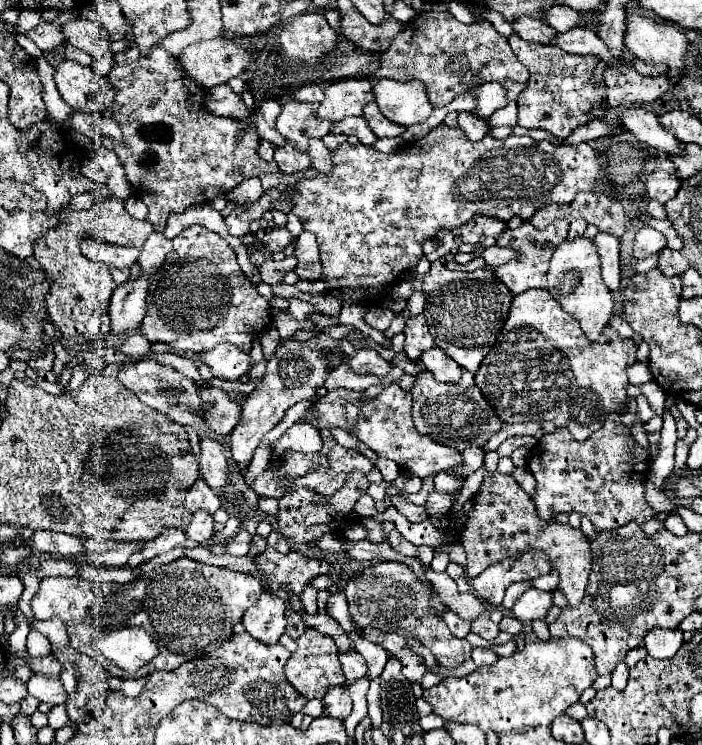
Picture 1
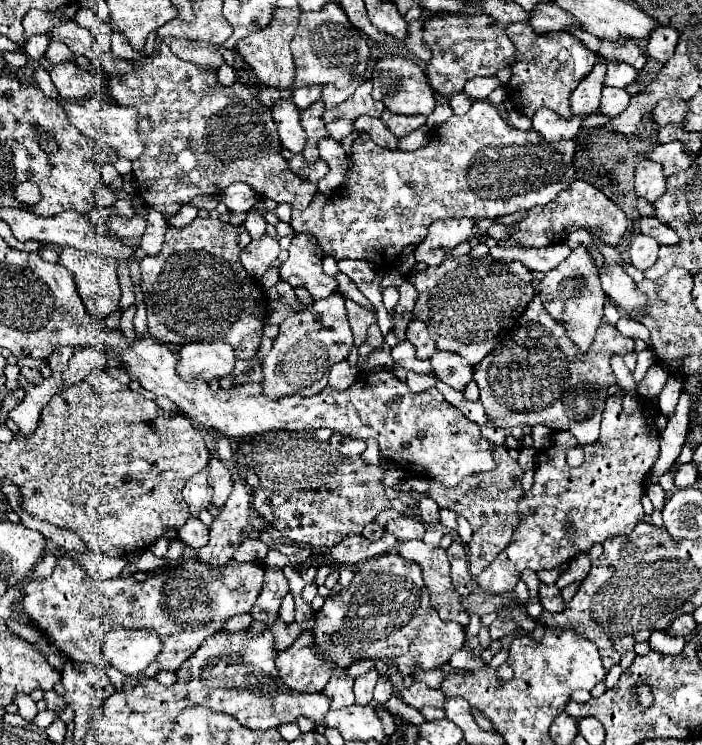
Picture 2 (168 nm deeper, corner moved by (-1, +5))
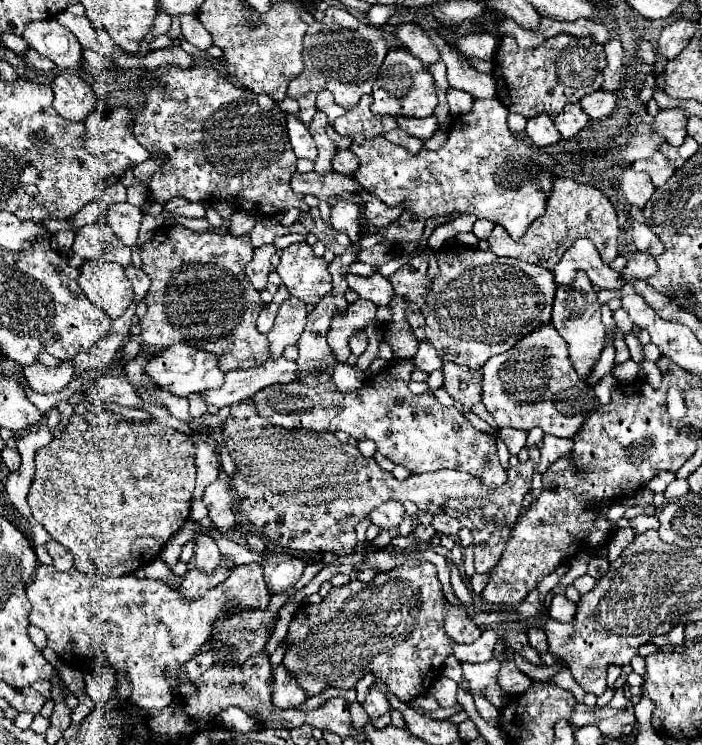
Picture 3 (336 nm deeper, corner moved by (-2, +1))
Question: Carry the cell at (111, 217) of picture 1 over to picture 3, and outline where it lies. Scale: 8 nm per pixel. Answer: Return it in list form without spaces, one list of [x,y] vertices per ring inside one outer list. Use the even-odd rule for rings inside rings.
[[[85,260],[77,282],[85,296],[113,320],[133,302],[133,288],[121,264],[109,260]]]

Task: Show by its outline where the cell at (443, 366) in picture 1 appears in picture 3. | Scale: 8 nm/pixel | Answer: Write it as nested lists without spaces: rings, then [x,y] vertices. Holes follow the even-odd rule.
[[[453,362],[443,364],[445,374],[445,390],[463,406],[471,408],[473,404],[481,402],[481,370],[471,370],[467,366],[459,366]]]

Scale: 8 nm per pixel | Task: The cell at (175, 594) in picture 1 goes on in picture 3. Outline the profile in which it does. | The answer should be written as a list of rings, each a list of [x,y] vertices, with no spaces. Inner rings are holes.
[[[257,562],[243,564],[233,568],[231,576],[209,590],[203,598],[195,602],[187,602],[179,590],[165,586],[161,580],[139,580],[135,576],[119,576],[119,578],[95,578],[83,576],[75,568],[69,572],[59,572],[55,566],[39,566],[33,582],[27,586],[27,598],[33,606],[29,614],[29,622],[39,626],[47,634],[47,646],[59,654],[61,660],[71,662],[71,654],[78,659],[85,659],[89,670],[113,668],[117,674],[127,672],[133,682],[131,702],[139,708],[163,710],[173,702],[171,688],[167,684],[169,676],[179,676],[179,668],[199,654],[199,648],[211,636],[211,622],[215,618],[233,614],[235,602],[247,608],[267,608],[271,600],[271,592],[263,580],[263,568]]]

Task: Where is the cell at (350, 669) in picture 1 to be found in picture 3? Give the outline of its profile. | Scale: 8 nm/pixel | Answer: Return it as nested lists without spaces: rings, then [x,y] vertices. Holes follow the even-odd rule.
[[[369,688],[367,700],[363,702],[363,708],[365,708],[365,712],[367,712],[371,718],[379,718],[379,716],[383,716],[383,714],[389,712],[389,702],[387,702],[385,694],[381,694],[381,692],[375,690],[375,688]]]

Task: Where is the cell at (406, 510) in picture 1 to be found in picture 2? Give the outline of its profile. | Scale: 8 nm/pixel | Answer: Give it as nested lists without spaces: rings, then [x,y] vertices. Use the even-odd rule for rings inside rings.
[[[424,496],[420,500],[418,510],[420,510],[420,520],[424,524],[436,524],[438,522],[438,504],[430,496]]]

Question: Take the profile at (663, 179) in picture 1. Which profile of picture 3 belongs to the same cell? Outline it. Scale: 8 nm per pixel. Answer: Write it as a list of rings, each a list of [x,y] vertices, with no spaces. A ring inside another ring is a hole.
[[[627,168],[623,172],[621,188],[623,188],[623,194],[625,194],[627,202],[637,206],[637,208],[643,208],[647,204],[647,200],[651,198],[653,190],[655,190],[651,178],[643,172],[635,172],[633,168]]]

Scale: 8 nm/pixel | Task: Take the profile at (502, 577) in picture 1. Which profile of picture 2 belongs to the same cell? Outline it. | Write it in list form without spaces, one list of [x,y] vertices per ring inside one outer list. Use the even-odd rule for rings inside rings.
[[[622,394],[610,396],[602,414],[600,438],[582,446],[586,454],[584,464],[572,468],[566,462],[566,452],[576,446],[578,442],[574,436],[566,430],[558,430],[554,432],[552,444],[538,450],[534,484],[518,502],[522,520],[514,532],[512,544],[478,576],[478,586],[482,590],[492,594],[512,592],[522,570],[552,570],[574,558],[578,550],[588,550],[596,542],[602,544],[606,538],[620,536],[632,530],[636,522],[644,520],[640,502],[644,496],[644,480],[660,454],[654,416],[646,412],[626,416],[622,412]],[[568,520],[576,528],[574,540],[568,540],[564,532],[564,522]]]

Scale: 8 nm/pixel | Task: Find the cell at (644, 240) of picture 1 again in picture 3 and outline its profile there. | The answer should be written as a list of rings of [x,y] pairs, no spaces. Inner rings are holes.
[[[633,252],[631,258],[627,260],[627,266],[621,270],[621,278],[627,282],[635,280],[647,280],[657,272],[657,262],[651,254],[643,252]]]

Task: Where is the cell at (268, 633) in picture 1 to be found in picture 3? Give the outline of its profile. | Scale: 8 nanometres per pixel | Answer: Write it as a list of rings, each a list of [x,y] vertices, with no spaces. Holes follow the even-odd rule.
[[[271,552],[263,556],[263,570],[265,570],[265,582],[269,592],[271,594],[287,592],[301,578],[305,566],[307,560],[285,552]]]

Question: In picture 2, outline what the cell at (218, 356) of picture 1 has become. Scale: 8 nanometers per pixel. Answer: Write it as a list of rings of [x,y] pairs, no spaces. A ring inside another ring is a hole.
[[[190,342],[182,346],[178,356],[180,356],[178,374],[186,380],[190,380],[192,376],[202,376],[206,382],[210,382],[212,378],[232,374],[236,364],[234,348],[224,342],[212,344]]]

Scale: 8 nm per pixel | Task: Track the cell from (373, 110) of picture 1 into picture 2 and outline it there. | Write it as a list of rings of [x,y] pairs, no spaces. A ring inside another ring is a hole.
[[[384,110],[380,120],[386,122],[386,126],[392,130],[392,134],[396,134],[400,138],[400,136],[410,134],[418,126],[422,126],[426,122],[426,116],[400,116],[400,114],[392,114],[390,110]]]

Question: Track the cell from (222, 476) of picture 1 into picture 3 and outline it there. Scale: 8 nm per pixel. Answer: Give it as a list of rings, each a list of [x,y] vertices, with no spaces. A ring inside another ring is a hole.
[[[215,480],[211,486],[205,488],[203,502],[209,510],[211,528],[223,534],[231,534],[235,530],[235,514],[233,514],[233,492],[225,484],[225,480]]]

